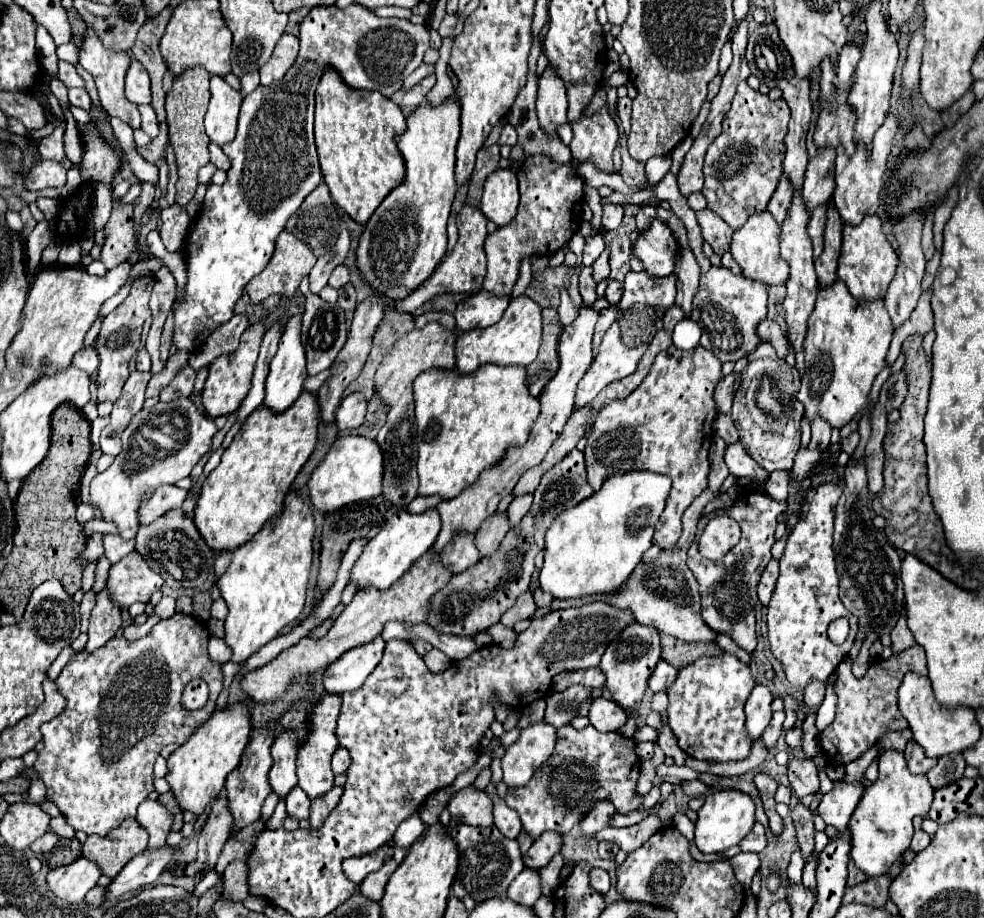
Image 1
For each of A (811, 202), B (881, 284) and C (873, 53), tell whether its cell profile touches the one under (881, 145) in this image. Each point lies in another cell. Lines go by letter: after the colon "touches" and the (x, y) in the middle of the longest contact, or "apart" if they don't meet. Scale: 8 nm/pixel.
A: touches (834, 175)
B: touches (861, 221)
C: touches (879, 128)

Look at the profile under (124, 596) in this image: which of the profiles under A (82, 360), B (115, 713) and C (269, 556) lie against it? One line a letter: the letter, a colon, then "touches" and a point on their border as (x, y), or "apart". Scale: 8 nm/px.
A: apart
B: apart
C: apart

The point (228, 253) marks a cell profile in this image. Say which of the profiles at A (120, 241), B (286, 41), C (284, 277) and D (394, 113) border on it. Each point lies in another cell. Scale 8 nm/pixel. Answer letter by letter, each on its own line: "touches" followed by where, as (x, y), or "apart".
A: apart
B: touches (289, 69)
C: touches (268, 262)
D: touches (314, 108)

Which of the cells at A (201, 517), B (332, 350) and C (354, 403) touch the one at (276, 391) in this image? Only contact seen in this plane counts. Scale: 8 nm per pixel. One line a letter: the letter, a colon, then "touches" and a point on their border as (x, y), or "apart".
A: touches (282, 410)
B: touches (303, 345)
C: apart

